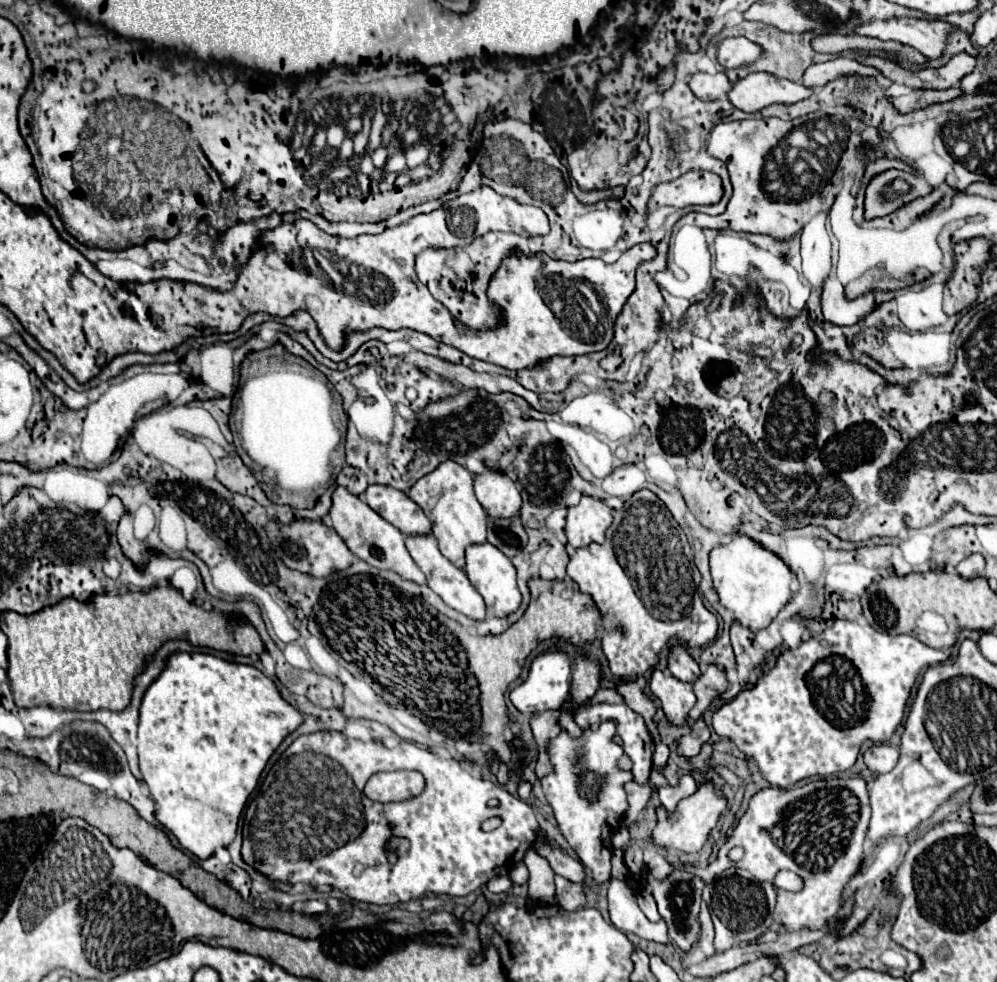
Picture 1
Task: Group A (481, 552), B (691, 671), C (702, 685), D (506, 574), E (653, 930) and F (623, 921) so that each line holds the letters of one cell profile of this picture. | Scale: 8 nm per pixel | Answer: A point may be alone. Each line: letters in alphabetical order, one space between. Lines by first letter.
A D
B
C
E F

